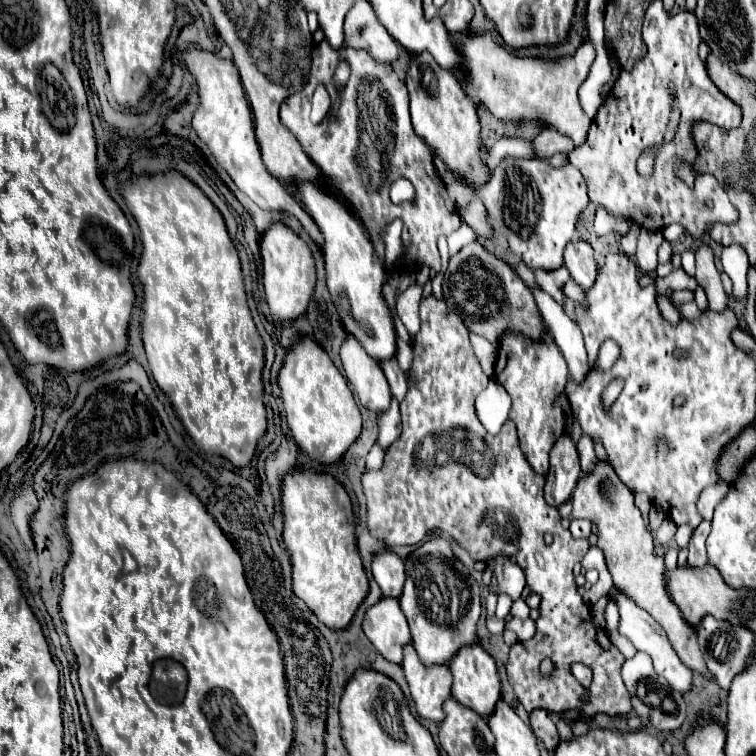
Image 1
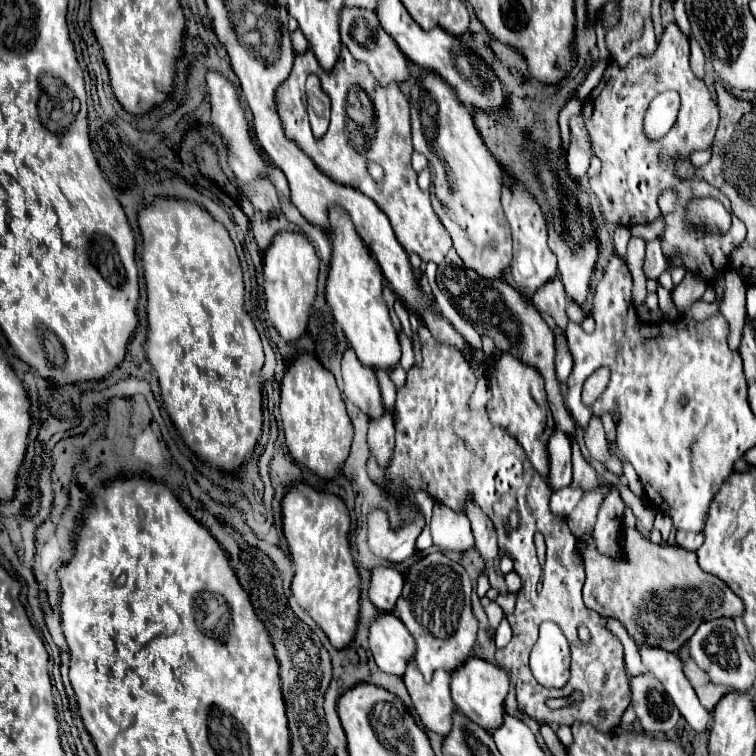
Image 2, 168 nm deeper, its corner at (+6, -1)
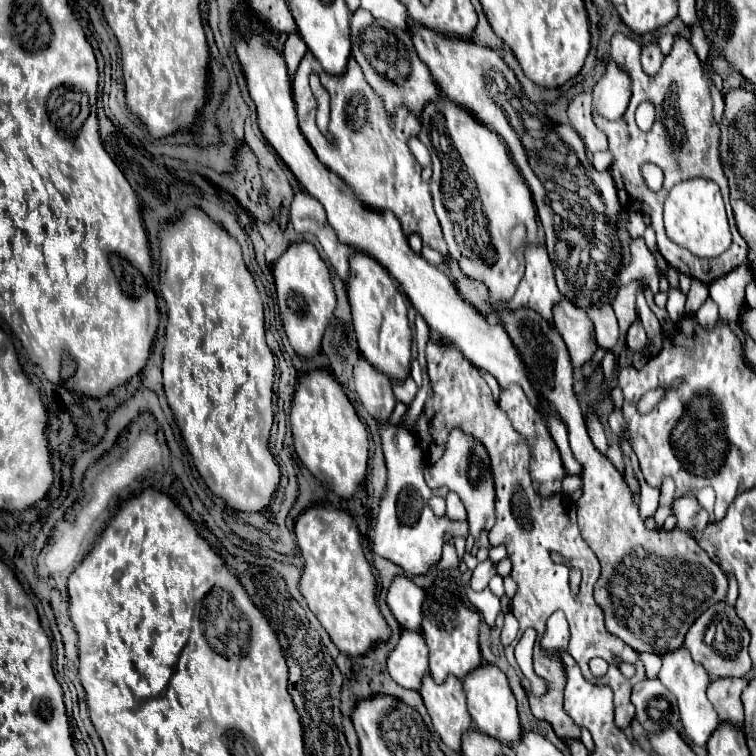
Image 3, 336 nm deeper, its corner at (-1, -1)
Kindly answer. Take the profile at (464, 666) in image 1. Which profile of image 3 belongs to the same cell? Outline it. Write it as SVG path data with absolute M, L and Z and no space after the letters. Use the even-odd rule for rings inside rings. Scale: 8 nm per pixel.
M481 664L463 680L463 692L467 696L467 708L475 722L475 728L483 734L489 734L493 738L499 738L501 742L513 746L517 738L521 738L521 722L517 714L517 702L509 688L507 676L493 664Z

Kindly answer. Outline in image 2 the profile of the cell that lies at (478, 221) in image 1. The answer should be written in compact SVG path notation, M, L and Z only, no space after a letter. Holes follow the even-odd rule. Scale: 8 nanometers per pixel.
M422 72L422 80L412 88L412 140L414 150L422 152L432 172L434 194L448 212L438 212L442 224L452 236L454 248L464 266L476 274L498 280L512 264L510 226L500 206L504 168L486 148L474 126L470 110L456 98L454 90L436 74Z

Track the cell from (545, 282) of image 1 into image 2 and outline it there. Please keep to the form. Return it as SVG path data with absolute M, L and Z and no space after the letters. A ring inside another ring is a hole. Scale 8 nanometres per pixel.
M560 278L550 280L546 286L542 286L534 298L532 304L546 316L550 316L554 320L554 324L562 330L566 330L568 326L568 316L566 316L566 294L564 294L564 286L560 282Z

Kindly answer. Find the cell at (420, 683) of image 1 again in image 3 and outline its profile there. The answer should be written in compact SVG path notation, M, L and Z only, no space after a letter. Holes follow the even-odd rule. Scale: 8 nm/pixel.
M425 674L419 694L425 702L425 708L433 720L433 728L439 738L451 750L459 752L465 730L473 726L467 714L461 680L449 676L443 684L435 684L431 674Z

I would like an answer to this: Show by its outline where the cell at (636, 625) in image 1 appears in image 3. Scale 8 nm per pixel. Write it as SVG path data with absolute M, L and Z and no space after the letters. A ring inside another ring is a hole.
M681 648L681 650L675 650L675 652L669 652L663 656L663 666L659 670L659 680L667 686L667 690L671 694L675 694L677 702L679 702L679 712L681 712L681 722L683 722L683 728L685 732L689 734L689 738L699 744L699 746L705 746L705 742L709 740L709 736L713 734L713 730L719 726L719 718L717 718L717 712L713 710L711 702L707 700L705 696L705 690L707 690L707 684L711 682L707 670L701 666L701 664L695 664L689 650Z

